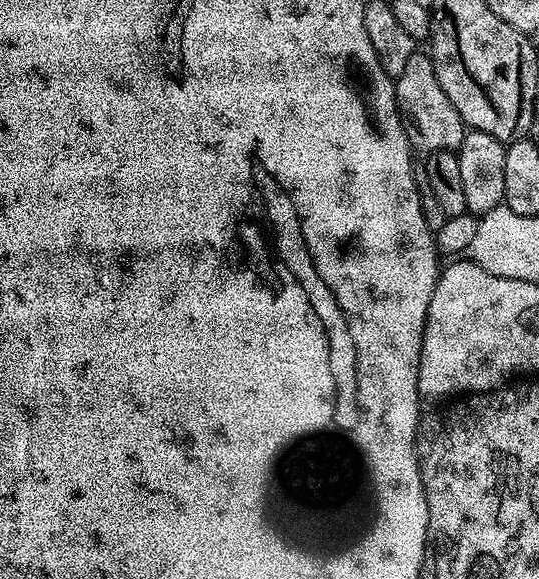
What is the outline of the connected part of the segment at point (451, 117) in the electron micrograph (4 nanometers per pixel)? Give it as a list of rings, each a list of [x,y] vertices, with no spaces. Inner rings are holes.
[[[414,51],[411,59],[407,59],[407,67],[403,75],[395,79],[397,86],[397,107],[405,122],[405,134],[409,137],[410,146],[414,150],[422,149],[422,154],[444,153],[461,148],[467,132],[467,126],[461,120],[459,111],[447,99],[443,87],[439,87],[439,79],[435,75],[433,58],[428,52]]]

